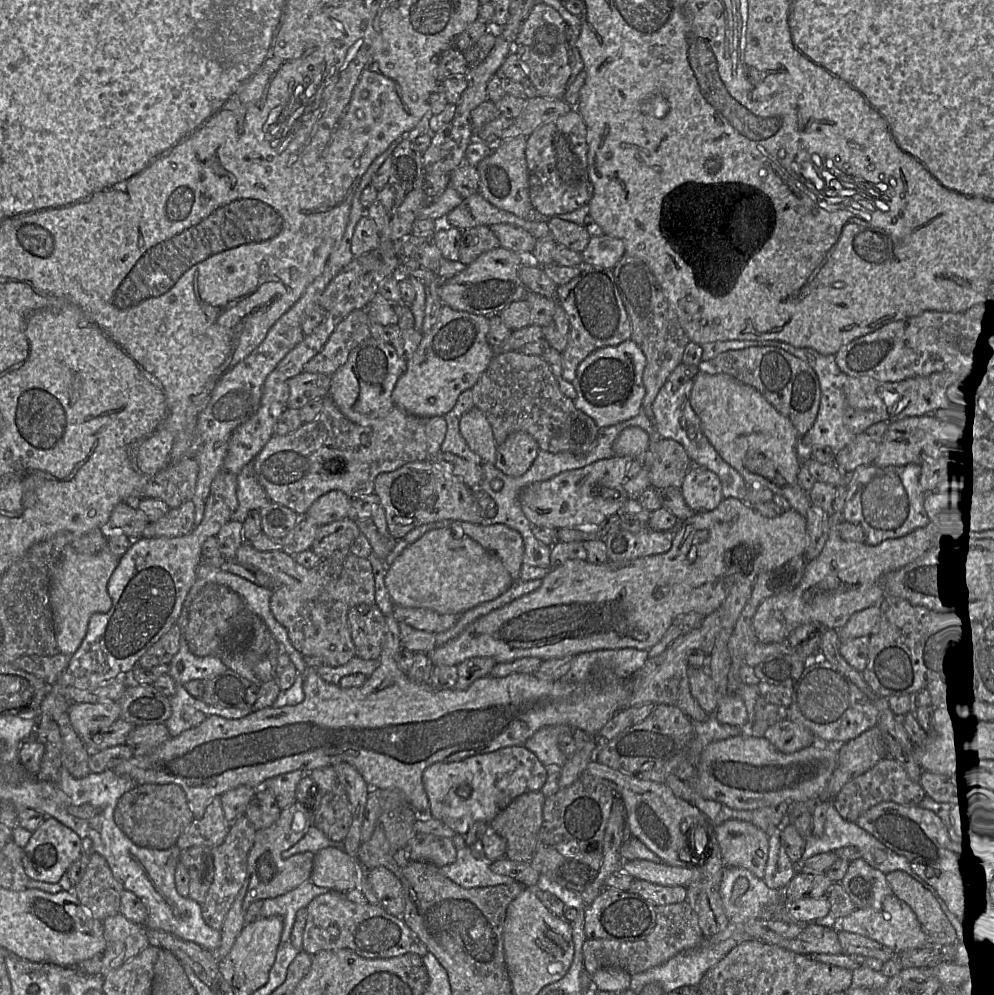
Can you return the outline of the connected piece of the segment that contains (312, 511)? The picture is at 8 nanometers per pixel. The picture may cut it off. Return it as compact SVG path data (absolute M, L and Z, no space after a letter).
M332 490L314 501L305 515L322 526L351 516L351 501L343 491Z

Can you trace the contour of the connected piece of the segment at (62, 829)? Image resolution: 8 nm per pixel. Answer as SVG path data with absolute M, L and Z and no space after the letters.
M47 816L32 833L27 845L23 848L25 852L23 858L24 871L31 879L56 883L71 864L79 858L85 847L84 840L76 832L57 819Z

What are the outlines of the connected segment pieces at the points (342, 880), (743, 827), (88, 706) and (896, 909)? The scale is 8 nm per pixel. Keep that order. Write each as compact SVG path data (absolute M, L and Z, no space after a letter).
M328 847L315 854L310 880L312 883L345 893L356 887L368 870L358 858L347 854L342 848Z
M730 819L712 828L725 867L742 867L763 878L769 853L768 834L749 821Z
M118 702L73 703L67 715L72 728L85 744L118 720L121 710Z
M894 895L886 896L879 905L871 908L856 908L849 915L835 921L833 926L837 930L870 938L897 953L932 947L928 945L928 938L913 910Z

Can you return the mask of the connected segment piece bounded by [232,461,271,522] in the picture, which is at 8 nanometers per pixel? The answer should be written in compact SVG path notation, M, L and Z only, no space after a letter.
M254 461L249 462L239 473L239 486L240 504L232 519L244 522L252 510L263 508L271 499L257 478Z

